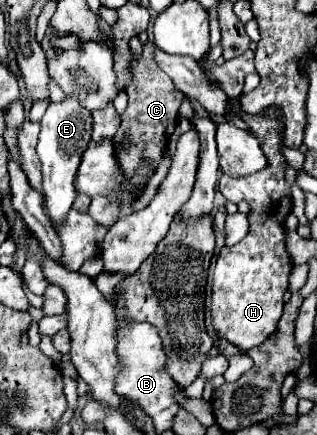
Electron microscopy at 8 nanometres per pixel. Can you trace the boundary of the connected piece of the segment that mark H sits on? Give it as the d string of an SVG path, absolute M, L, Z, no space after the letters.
M267 109L257 117L243 113L245 123L251 127L251 133L261 141L261 147L269 159L269 167L257 171L249 177L225 177L219 179L219 191L231 203L247 201L251 205L249 235L233 247L223 247L213 273L213 327L229 343L237 345L241 351L249 351L261 345L279 323L283 313L283 295L289 287L287 277L293 269L293 263L285 249L285 217L291 211L291 191L285 183L285 159L279 151L279 121L281 113L277 109Z

